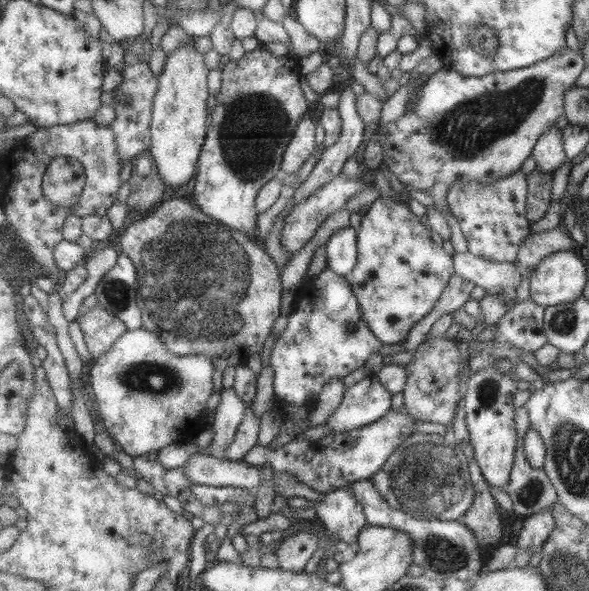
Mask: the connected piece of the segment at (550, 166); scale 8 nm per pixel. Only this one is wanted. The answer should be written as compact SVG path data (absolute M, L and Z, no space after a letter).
M552 123L536 140L531 156L540 172L554 172L566 161L562 144L562 129Z

